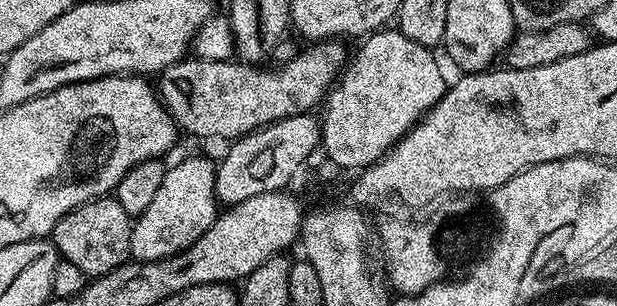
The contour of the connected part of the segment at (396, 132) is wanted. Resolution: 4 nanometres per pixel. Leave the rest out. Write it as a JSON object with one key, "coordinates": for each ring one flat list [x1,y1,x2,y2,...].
{"coordinates":[[378,29,364,40,365,43,357,52,352,52,351,58,346,62,335,86,330,90,329,94,323,100,323,108,325,107,325,115,320,116,321,120,321,146,325,149,325,158,330,159,338,165,340,169,347,169,347,167,357,167,356,169,364,169,370,167,373,163,378,163,390,149,393,148,401,138,407,134,416,123,423,118,428,111,430,111,438,101,443,98,447,90,447,78,441,72,441,67,437,64,437,59,432,54,434,53,430,48,423,44,417,44,410,37,405,36,402,31,398,29]]}

